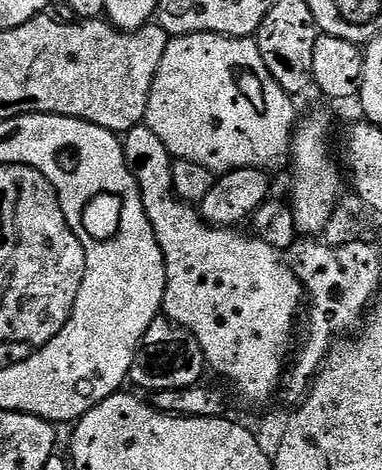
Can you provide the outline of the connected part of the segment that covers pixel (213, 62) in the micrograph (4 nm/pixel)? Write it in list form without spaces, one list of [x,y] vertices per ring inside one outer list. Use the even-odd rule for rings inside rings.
[[[198,32],[168,39],[165,58],[161,58],[153,78],[145,123],[165,142],[165,150],[174,159],[197,162],[197,166],[205,166],[205,170],[216,174],[235,168],[272,170],[278,164],[286,165],[291,154],[291,137],[297,127],[295,104],[291,100],[292,93],[281,90],[273,74],[265,70],[258,39]]]

